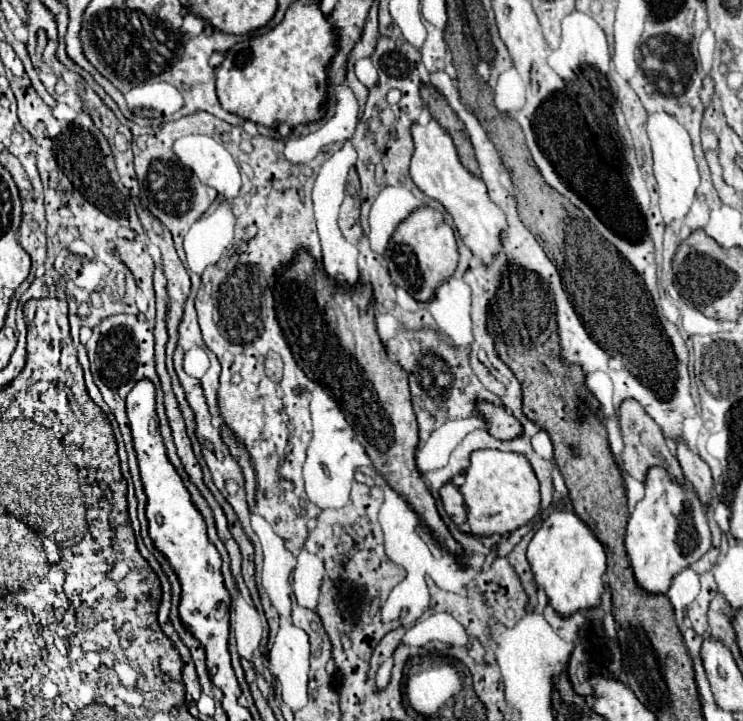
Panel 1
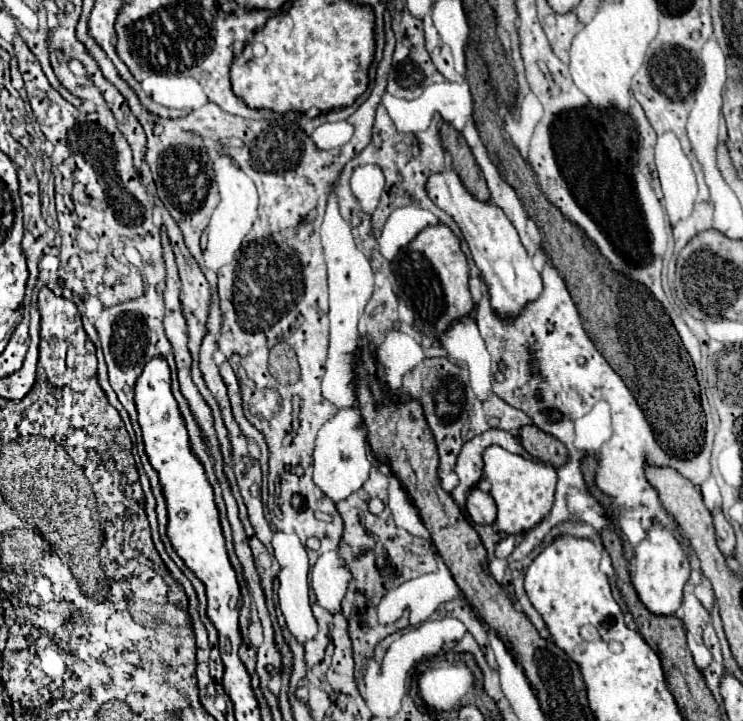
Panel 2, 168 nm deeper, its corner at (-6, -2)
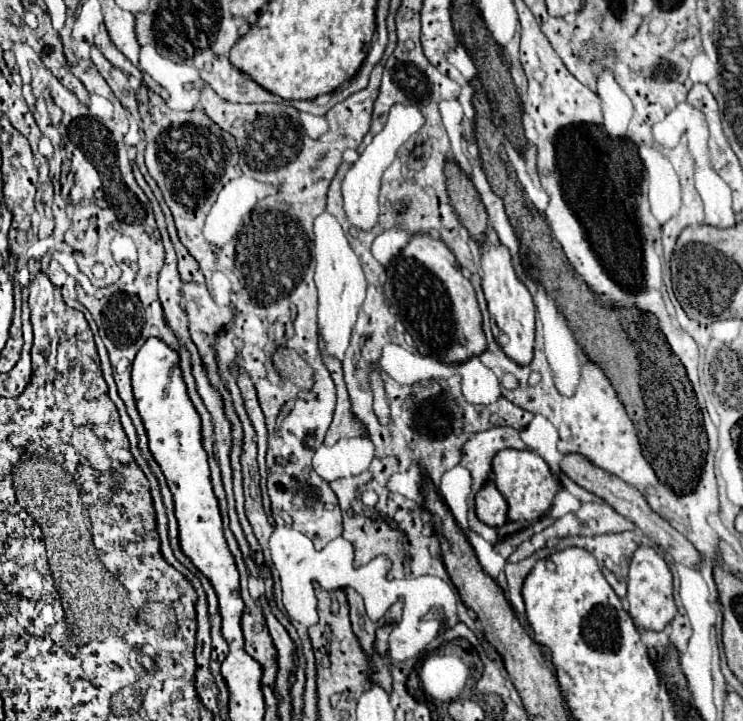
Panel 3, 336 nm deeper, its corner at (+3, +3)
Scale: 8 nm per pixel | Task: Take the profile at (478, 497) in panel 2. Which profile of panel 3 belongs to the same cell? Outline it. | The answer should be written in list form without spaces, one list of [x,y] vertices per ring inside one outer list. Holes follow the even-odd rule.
[[[487,483],[477,495],[475,495],[475,513],[479,521],[491,525],[491,527],[501,527],[507,523],[505,519],[505,499],[497,491],[493,483]]]

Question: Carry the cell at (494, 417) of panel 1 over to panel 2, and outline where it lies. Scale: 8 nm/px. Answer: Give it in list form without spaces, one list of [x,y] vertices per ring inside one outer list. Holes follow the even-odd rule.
[[[524,426],[518,430],[518,440],[522,442],[522,446],[538,460],[542,460],[544,464],[550,464],[554,468],[560,468],[568,462],[568,450],[566,446],[556,440],[554,436],[542,432],[536,426]]]

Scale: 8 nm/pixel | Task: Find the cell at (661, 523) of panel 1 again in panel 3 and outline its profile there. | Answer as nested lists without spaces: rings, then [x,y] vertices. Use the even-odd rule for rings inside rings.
[[[641,545],[633,553],[629,575],[627,575],[627,601],[629,601],[629,615],[633,617],[633,621],[643,625],[649,631],[663,631],[665,625],[677,613],[677,605],[673,599],[671,569],[653,547]]]

